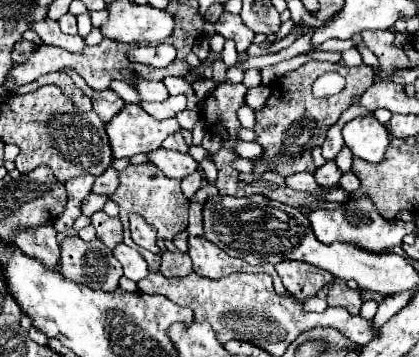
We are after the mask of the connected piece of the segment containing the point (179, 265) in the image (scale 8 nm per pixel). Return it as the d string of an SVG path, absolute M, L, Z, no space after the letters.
M164 251L160 253L162 265L160 265L160 273L164 277L184 277L188 273L192 273L192 263L188 253L180 253L180 251Z

